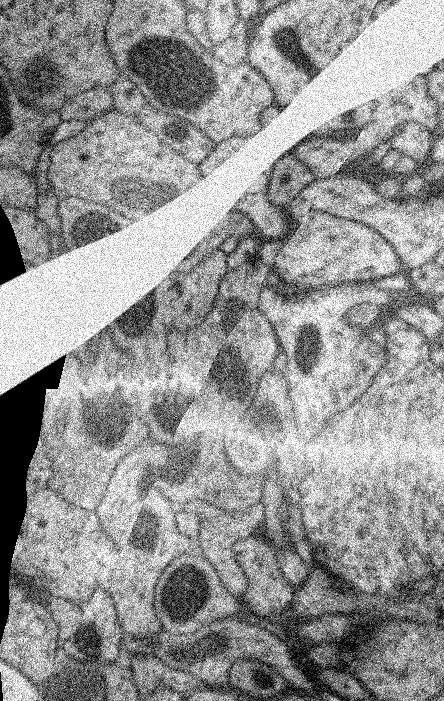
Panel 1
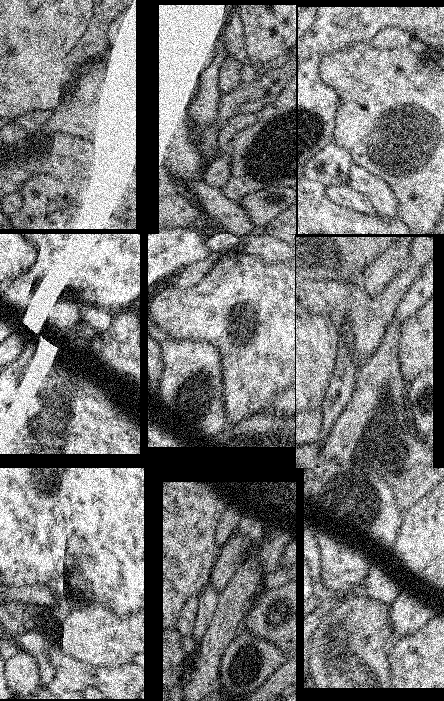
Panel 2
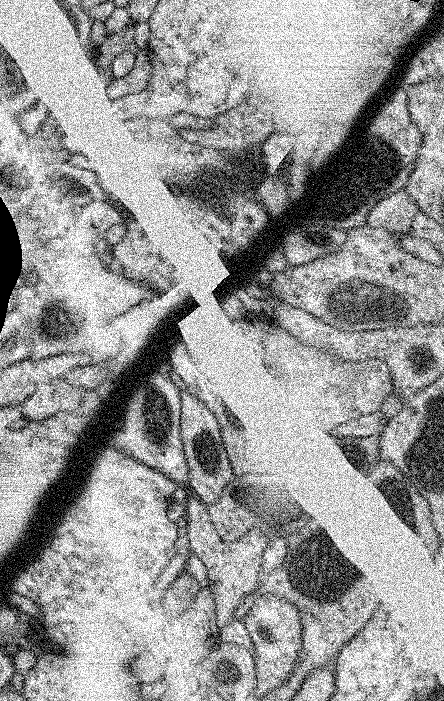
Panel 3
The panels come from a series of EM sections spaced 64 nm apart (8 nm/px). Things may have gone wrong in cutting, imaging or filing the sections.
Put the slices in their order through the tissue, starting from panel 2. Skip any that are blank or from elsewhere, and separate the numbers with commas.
2, 3, 1

